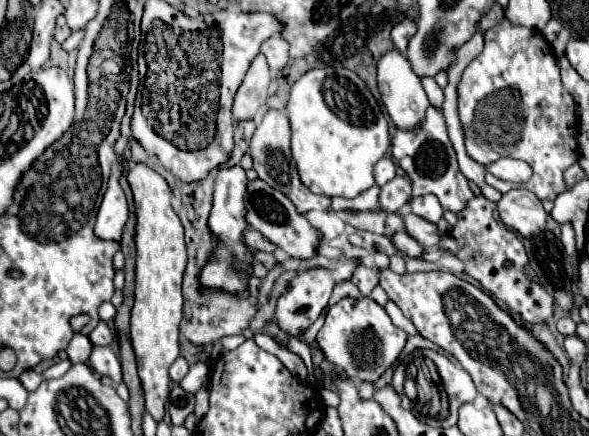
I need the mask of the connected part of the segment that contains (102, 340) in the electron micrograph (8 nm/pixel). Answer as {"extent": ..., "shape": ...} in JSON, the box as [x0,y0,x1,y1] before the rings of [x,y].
{"extent":[90,322,112,346],"shape":[[[100,322],[92,332],[90,332],[90,342],[96,344],[96,346],[108,346],[112,342],[112,332],[108,328],[106,322]]]}

